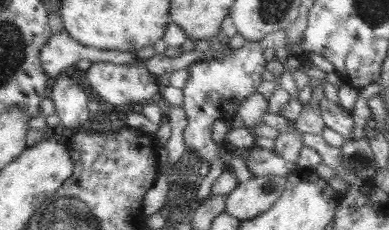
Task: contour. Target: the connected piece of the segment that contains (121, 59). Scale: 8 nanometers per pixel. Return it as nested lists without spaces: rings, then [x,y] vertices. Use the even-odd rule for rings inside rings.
[[[61,30],[52,35],[49,43],[41,50],[40,58],[49,77],[57,77],[67,67],[71,67],[83,59],[95,63],[111,62],[117,65],[131,65],[139,60],[136,52],[85,47],[79,41],[75,41],[67,31]]]

